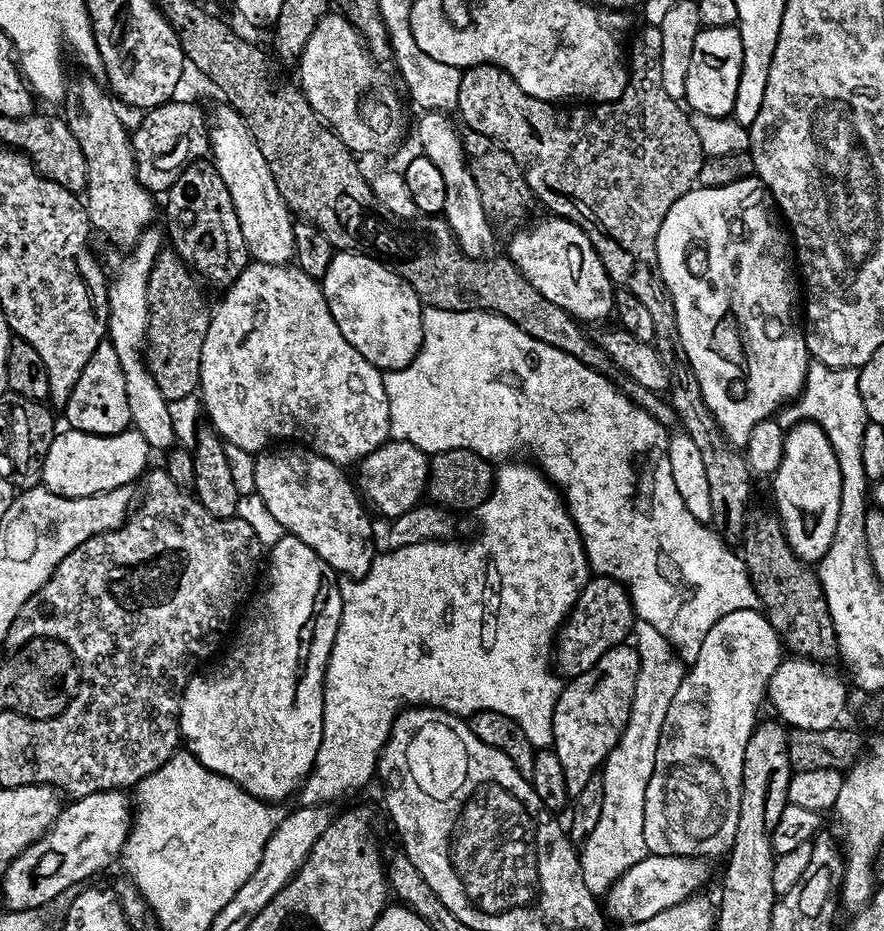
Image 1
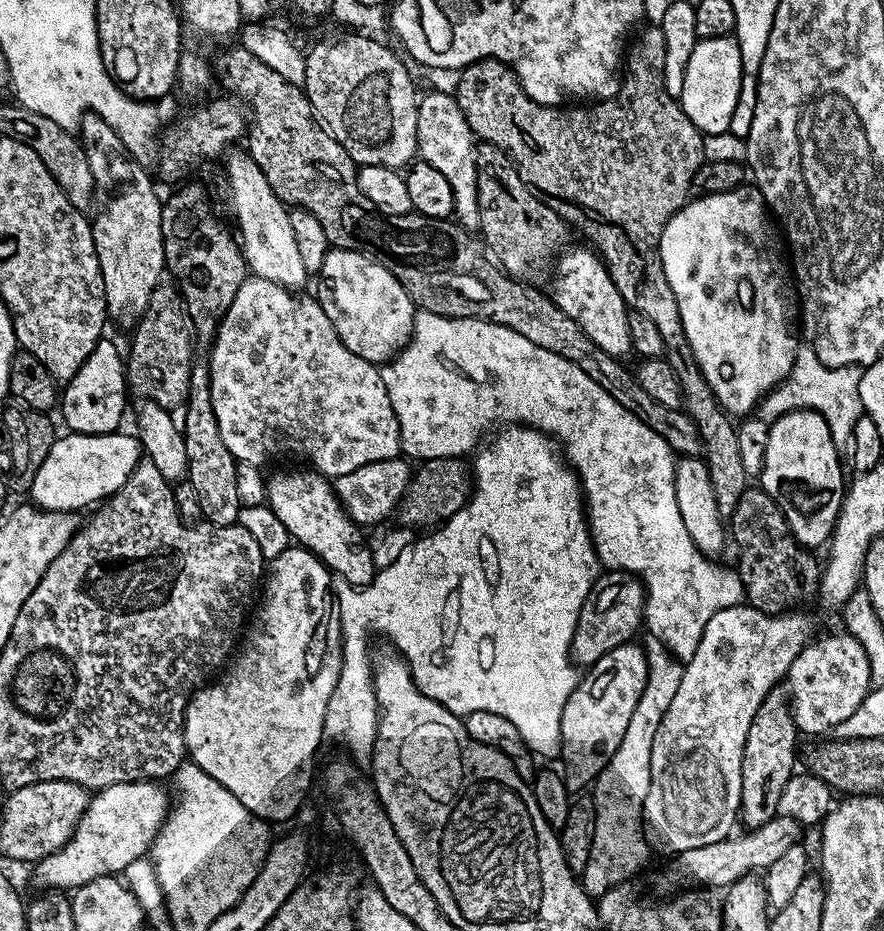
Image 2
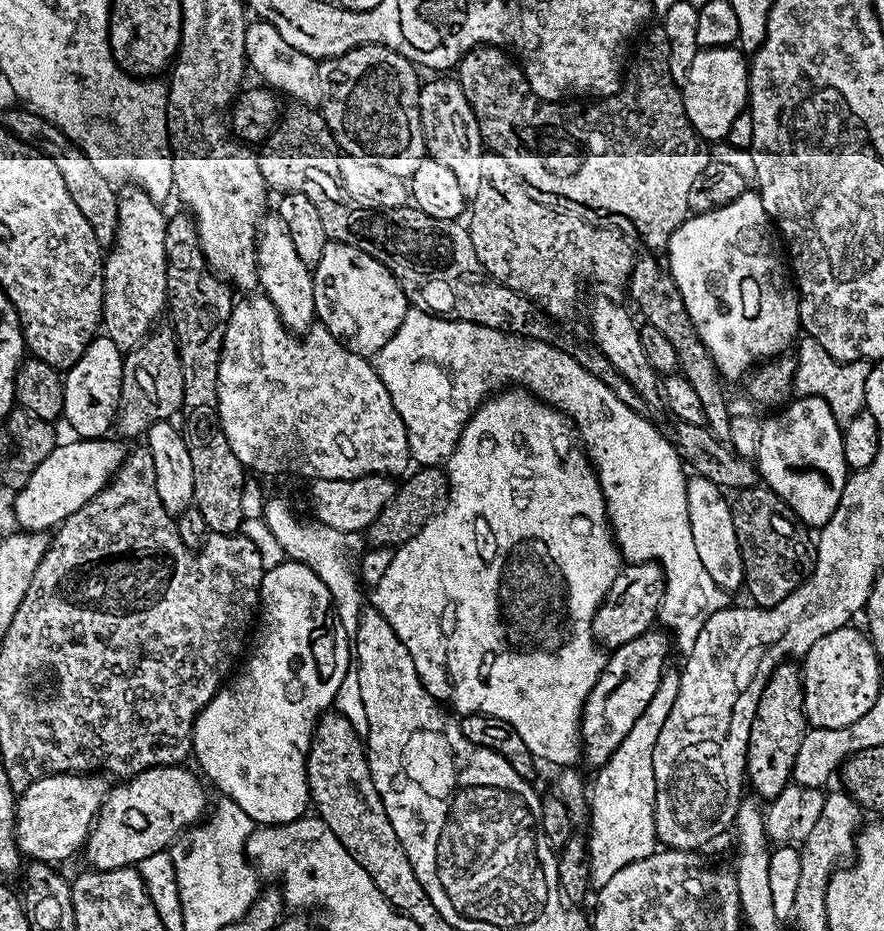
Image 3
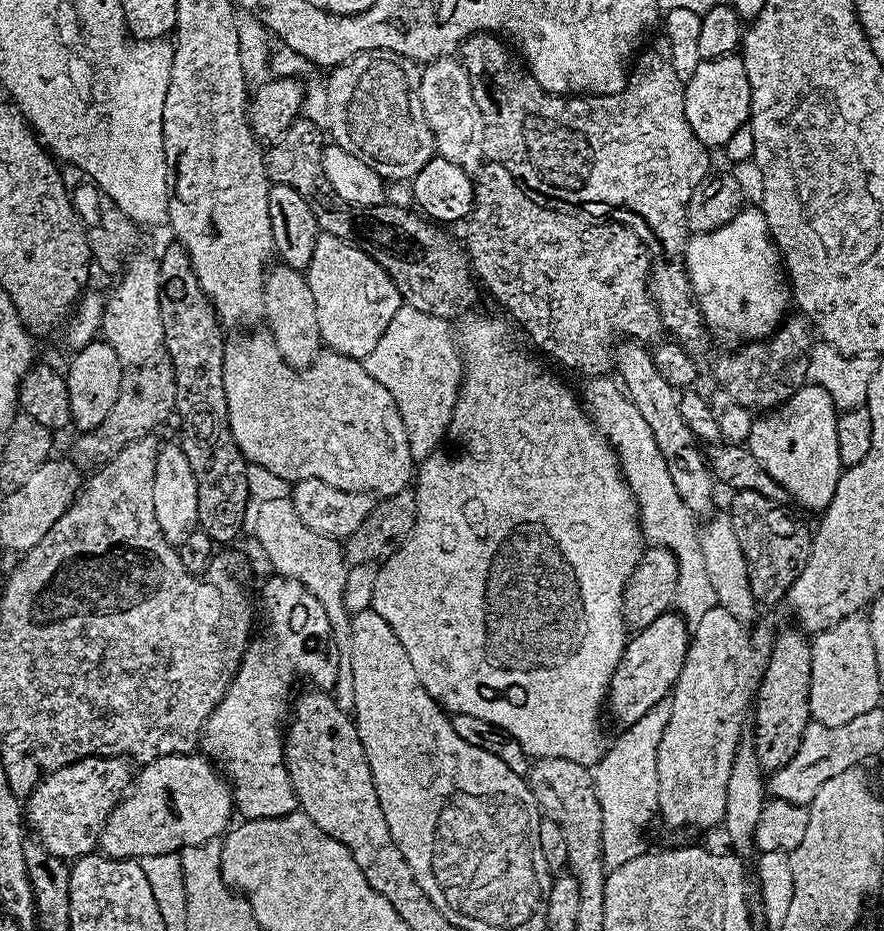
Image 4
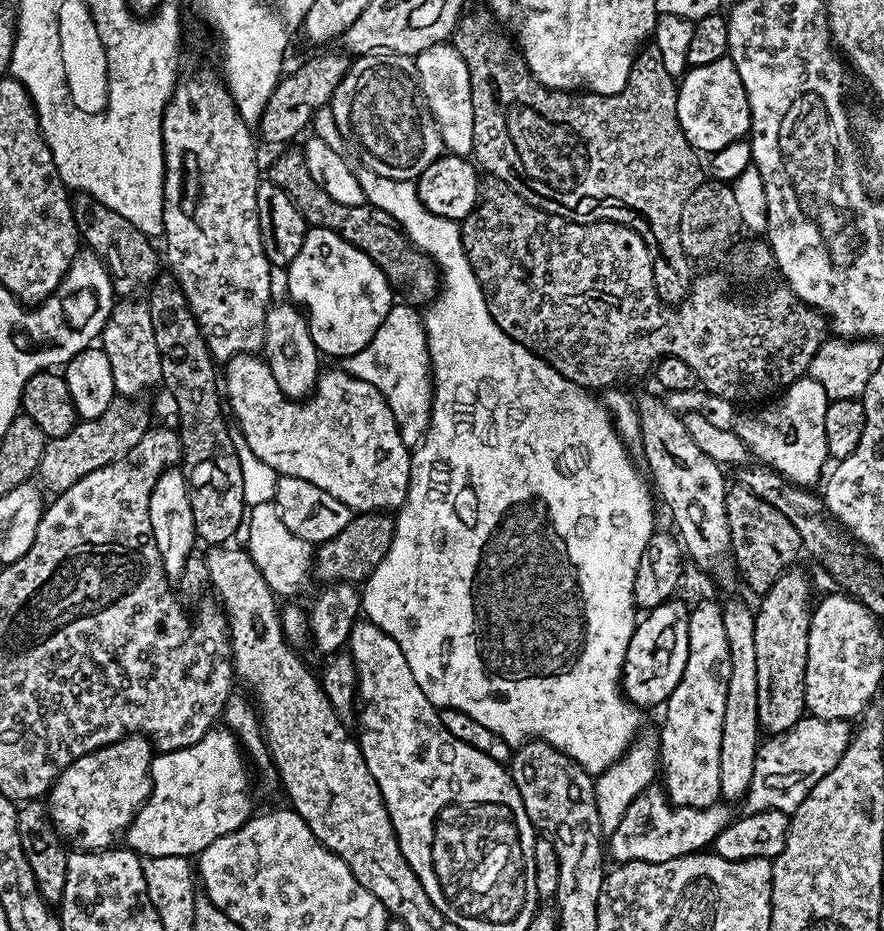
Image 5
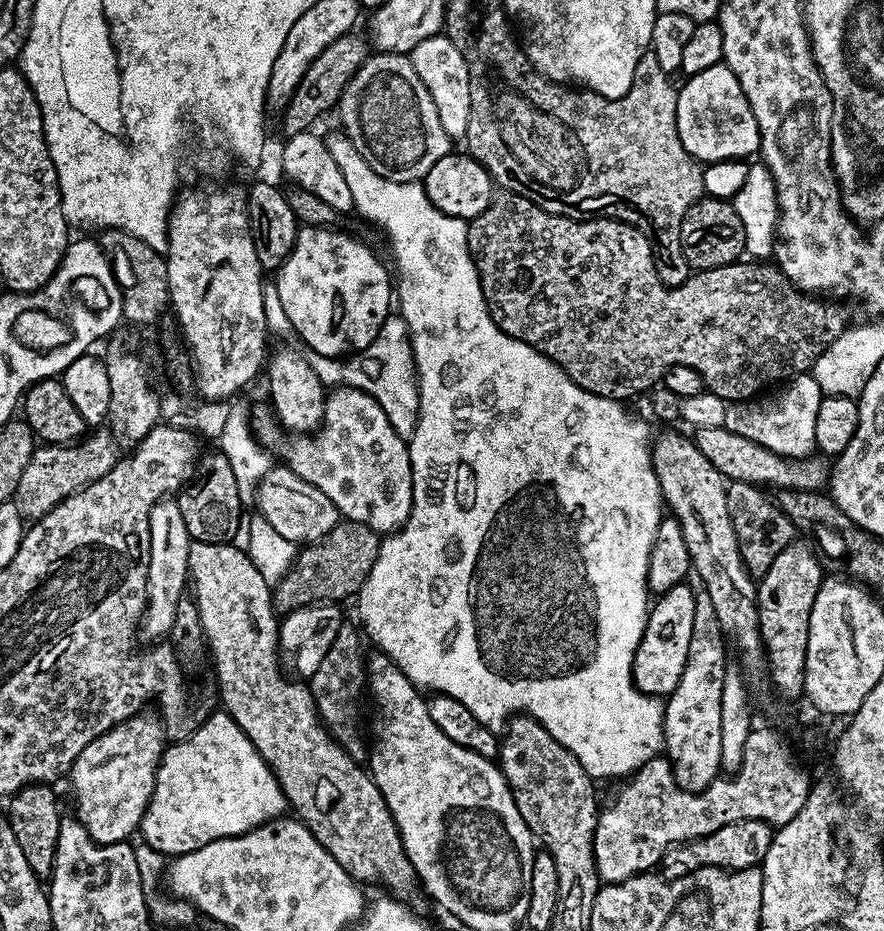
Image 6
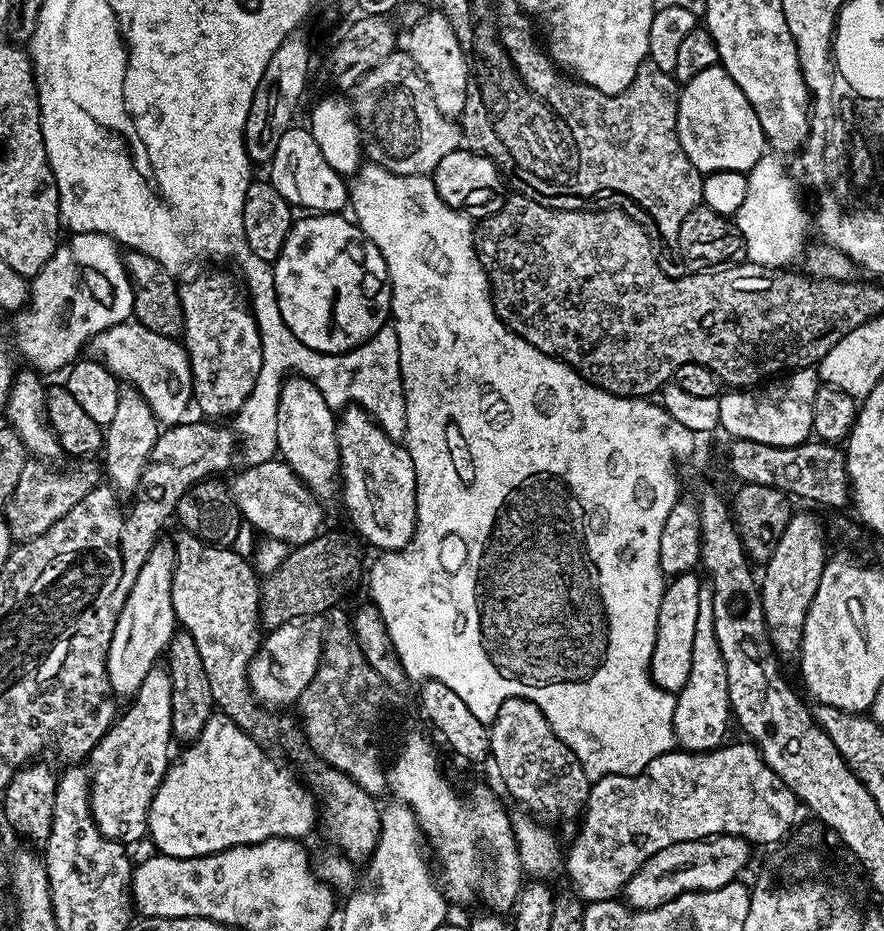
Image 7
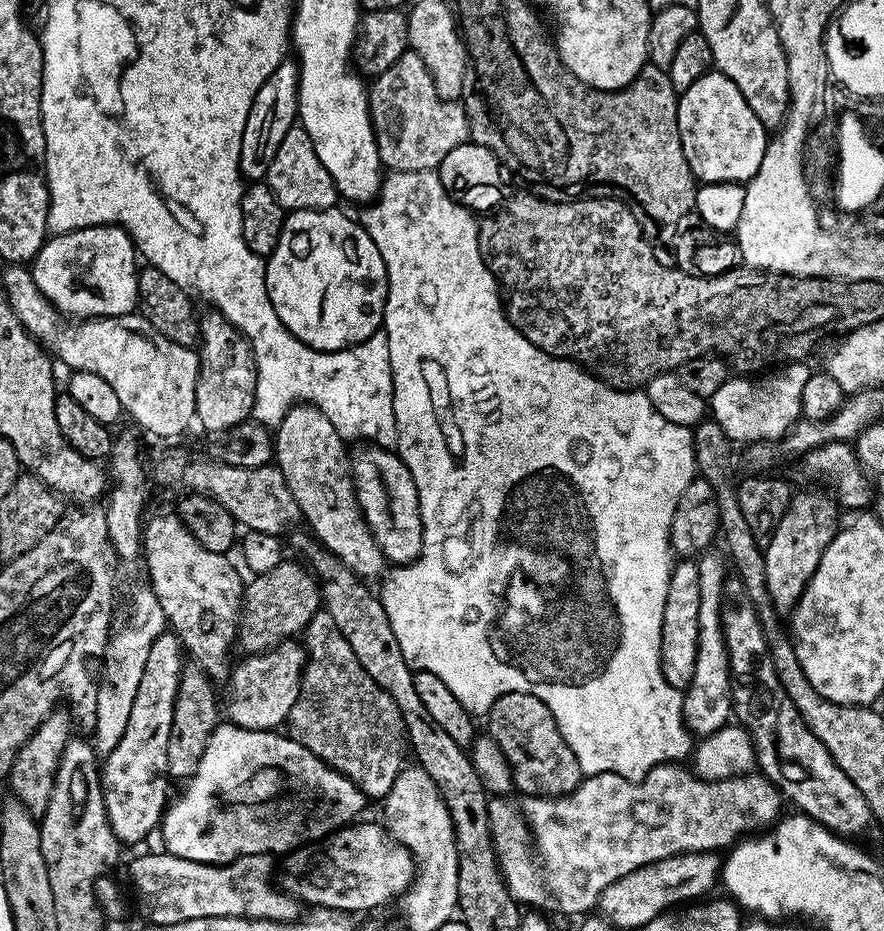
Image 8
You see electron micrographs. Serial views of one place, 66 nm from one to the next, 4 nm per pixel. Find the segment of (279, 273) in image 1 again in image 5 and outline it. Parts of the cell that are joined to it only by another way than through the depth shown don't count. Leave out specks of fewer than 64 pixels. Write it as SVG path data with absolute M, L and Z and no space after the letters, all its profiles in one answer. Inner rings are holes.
M256 354L236 356L227 361L228 384L226 380L226 404L236 415L235 427L244 436L246 446L276 472L277 477L289 476L314 482L326 494L346 502L353 513L384 512L398 510L408 497L412 452L402 442L398 422L390 410L388 400L370 382L352 376L348 371L336 368L321 371L316 387L310 395L301 400L289 400L282 394L268 361Z

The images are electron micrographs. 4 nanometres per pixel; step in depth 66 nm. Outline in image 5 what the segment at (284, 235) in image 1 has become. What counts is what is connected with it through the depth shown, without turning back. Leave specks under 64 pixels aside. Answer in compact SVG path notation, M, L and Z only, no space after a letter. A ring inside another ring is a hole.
M291 302L273 303L268 309L264 327L263 359L268 361L274 380L289 400L301 401L316 387L322 371L321 353L316 351L314 338L310 338L308 318L297 305Z

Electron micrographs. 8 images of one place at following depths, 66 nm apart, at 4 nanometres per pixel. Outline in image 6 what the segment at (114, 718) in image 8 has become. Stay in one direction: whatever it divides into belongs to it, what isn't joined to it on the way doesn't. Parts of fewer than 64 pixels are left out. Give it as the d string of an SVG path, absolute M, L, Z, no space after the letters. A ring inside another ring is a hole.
M172 498L160 499L153 508L148 511L150 522L150 562L148 563L148 591L146 603L142 608L142 619L138 625L139 635L144 635L148 642L156 642L159 636L167 637L174 626L174 614L178 610L178 602L185 595L188 579L188 558L193 539L188 535L186 522L182 520L182 510L179 503Z

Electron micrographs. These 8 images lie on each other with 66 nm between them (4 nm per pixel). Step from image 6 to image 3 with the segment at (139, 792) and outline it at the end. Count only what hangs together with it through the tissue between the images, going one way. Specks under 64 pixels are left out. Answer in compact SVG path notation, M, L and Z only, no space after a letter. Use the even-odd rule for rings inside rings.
M53 772L36 780L16 802L16 844L28 860L59 865L88 842L88 833L100 814L110 784L103 775L79 772Z

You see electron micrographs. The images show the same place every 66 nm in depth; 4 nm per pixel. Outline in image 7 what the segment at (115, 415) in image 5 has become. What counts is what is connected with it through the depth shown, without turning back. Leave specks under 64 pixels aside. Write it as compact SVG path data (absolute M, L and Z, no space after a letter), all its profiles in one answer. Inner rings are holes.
M29 458L26 466L22 466L22 474L18 478L18 486L14 494L6 502L2 515L8 524L9 534L13 541L23 542L33 540L38 534L44 534L58 518L65 516L90 490L98 487L102 480L102 468L95 459L84 458L79 462L72 462L69 468L55 472L55 467L45 461Z

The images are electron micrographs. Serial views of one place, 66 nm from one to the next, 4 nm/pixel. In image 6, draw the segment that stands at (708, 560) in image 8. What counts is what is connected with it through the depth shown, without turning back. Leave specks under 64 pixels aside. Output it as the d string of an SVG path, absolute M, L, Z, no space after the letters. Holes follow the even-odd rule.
M702 590L696 592L694 606L694 630L690 630L690 650L686 654L686 670L682 670L682 678L678 686L667 697L664 704L664 747L676 780L680 787L688 792L702 792L712 785L713 780L721 775L720 755L722 754L722 734L720 733L720 699L722 698L722 682L726 661L724 661L726 640L718 626L718 614L714 614L714 606L710 598Z

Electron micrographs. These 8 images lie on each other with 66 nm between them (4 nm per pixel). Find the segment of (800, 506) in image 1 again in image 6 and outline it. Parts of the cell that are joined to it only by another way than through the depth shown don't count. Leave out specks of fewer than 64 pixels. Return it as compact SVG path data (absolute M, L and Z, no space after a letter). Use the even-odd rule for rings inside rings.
M811 374L793 377L785 388L787 389L779 397L763 397L762 404L758 404L760 402L756 400L731 401L726 410L724 427L788 459L804 459L815 449L815 423L824 395Z

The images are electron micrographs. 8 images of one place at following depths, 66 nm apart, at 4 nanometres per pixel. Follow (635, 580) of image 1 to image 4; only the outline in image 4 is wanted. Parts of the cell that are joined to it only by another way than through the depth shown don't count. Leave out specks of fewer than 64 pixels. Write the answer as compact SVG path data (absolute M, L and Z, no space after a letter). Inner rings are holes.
M401 303L394 318L390 318L390 326L386 326L382 338L378 338L378 346L374 346L374 350L370 350L370 354L362 361L370 378L374 378L374 382L382 382L382 386L390 390L390 398L394 398L394 406L398 406L398 414L402 414L402 426L406 426L410 454L416 462L425 460L431 452L441 447L448 423L452 421L452 407L456 405L462 383L462 360L454 343L454 332L452 340L448 323L447 319L426 314L411 303ZM602 375L583 381L582 407L620 462L620 470L632 491L643 539L649 545L668 548L680 567L675 611L685 621L698 621L702 614L706 614L706 610L717 607L714 586L710 586L710 578L706 578L706 565L702 562L698 526L692 522L693 513L682 502L670 478L670 470L666 470L666 462L658 450L658 442L654 442L650 426L646 426L642 414L638 414L638 406L634 406L632 399L615 379L608 379L607 375Z

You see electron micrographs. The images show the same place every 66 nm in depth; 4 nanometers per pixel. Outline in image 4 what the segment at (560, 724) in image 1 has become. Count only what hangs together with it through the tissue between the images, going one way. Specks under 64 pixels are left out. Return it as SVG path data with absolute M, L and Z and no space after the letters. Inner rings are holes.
M675 611L664 612L650 626L639 629L636 636L627 641L624 652L620 655L618 666L608 683L606 708L612 711L620 726L638 722L646 710L662 702L676 686L676 679L684 665L688 653L690 628Z

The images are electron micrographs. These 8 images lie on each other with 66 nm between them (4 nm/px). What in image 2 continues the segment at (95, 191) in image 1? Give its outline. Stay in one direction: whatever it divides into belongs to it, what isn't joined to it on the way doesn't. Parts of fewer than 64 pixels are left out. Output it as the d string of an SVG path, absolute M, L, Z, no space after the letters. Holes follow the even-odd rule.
M85 114L78 121L79 139L84 145L84 153L88 155L90 170L96 183L96 199L94 201L94 227L92 237L98 254L98 266L104 283L104 293L108 303L108 315L139 317L148 304L150 294L165 275L164 243L162 242L162 196L156 193L148 172L136 160L127 160L120 153L122 137L104 121L99 114Z

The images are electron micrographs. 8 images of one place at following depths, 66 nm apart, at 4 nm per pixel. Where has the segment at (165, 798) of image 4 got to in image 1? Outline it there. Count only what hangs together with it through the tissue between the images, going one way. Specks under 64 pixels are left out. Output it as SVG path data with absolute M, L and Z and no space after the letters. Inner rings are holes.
M123 791L99 792L73 799L60 809L60 816L45 836L38 838L18 858L3 869L4 900L9 909L43 909L72 884L83 885L95 872L108 868L112 859L124 851L128 830L134 819L133 809Z

